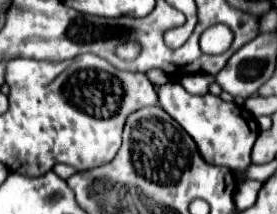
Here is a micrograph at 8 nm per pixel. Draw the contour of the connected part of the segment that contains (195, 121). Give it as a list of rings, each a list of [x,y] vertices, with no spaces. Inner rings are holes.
[[[175,82],[157,86],[157,94],[159,106],[197,142],[201,156],[209,164],[229,168],[243,180],[247,168],[251,166],[251,148],[259,136],[259,124],[255,116],[243,106],[237,106],[235,102],[223,102],[219,96],[213,94],[193,96]]]

